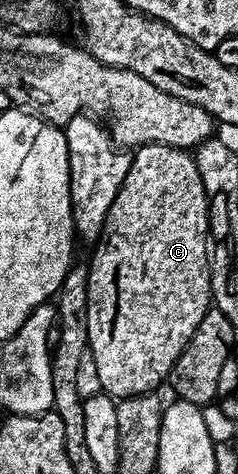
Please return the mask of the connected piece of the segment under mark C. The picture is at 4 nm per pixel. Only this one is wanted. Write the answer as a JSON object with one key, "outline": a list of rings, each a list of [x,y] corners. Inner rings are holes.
{"outline":[[[148,144],[137,147],[133,151],[128,168],[128,176],[124,176],[124,184],[120,184],[120,192],[116,192],[116,200],[112,200],[112,208],[106,217],[106,223],[102,229],[101,241],[93,247],[94,259],[88,262],[86,275],[86,291],[88,292],[88,353],[96,360],[96,372],[100,375],[100,384],[105,393],[115,399],[131,398],[137,394],[149,394],[157,391],[158,385],[165,383],[170,376],[170,369],[180,352],[188,344],[192,332],[196,332],[196,324],[204,320],[206,311],[211,309],[210,275],[212,265],[206,259],[206,233],[212,230],[210,216],[211,203],[206,196],[206,189],[200,180],[200,172],[194,163],[193,153],[172,148],[164,144]]]}

